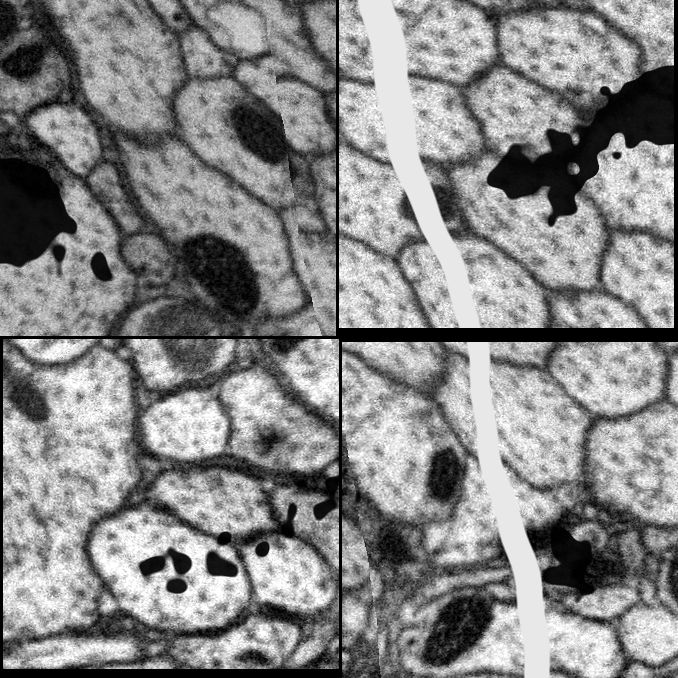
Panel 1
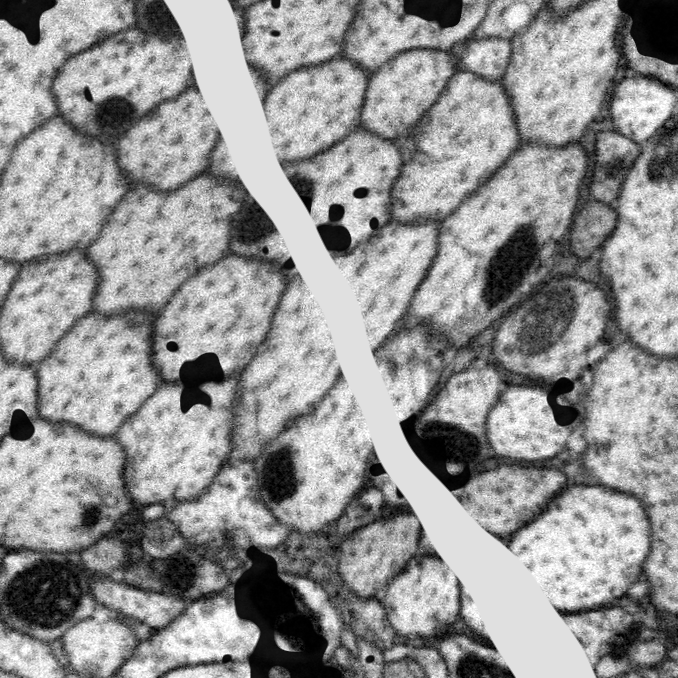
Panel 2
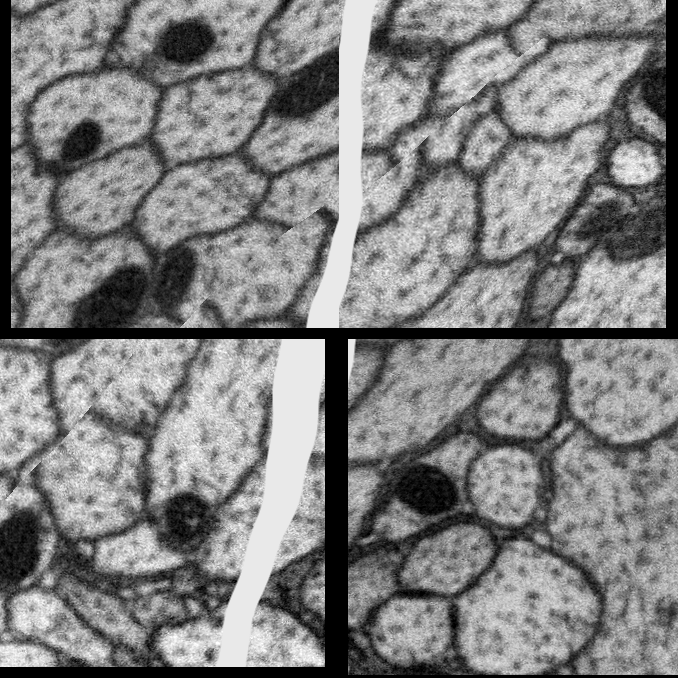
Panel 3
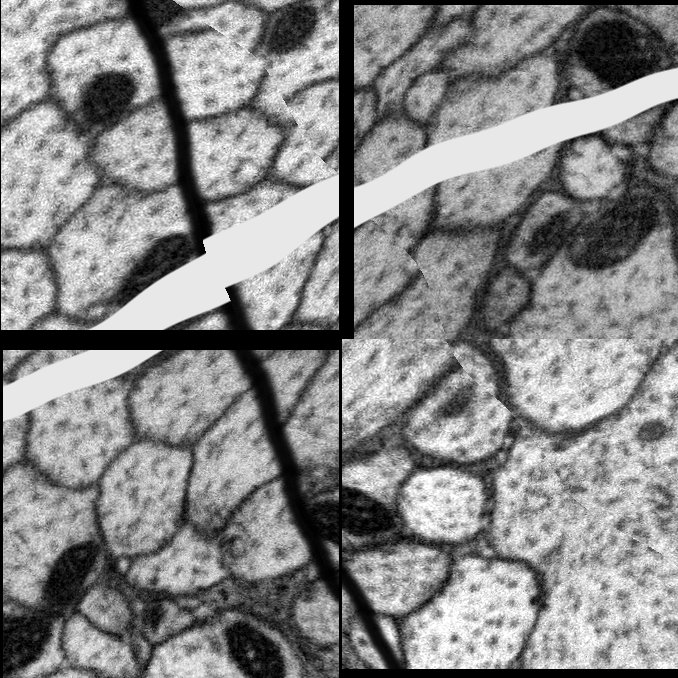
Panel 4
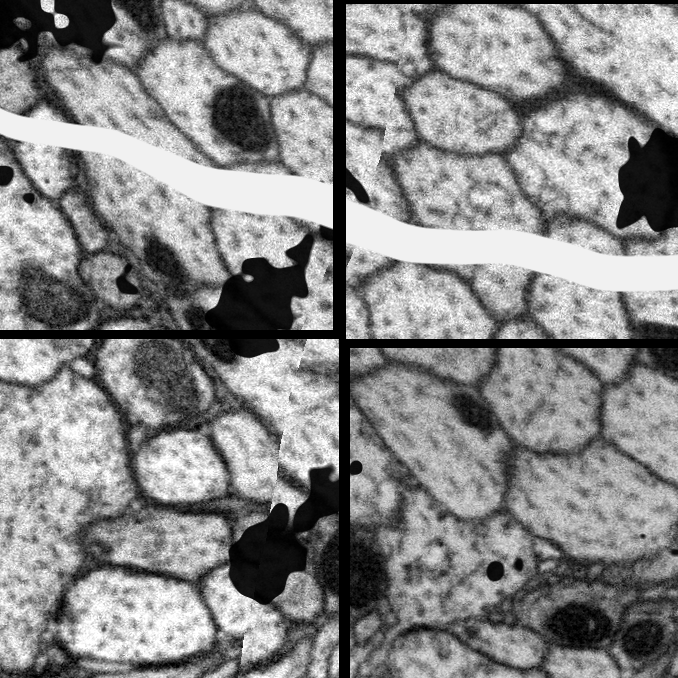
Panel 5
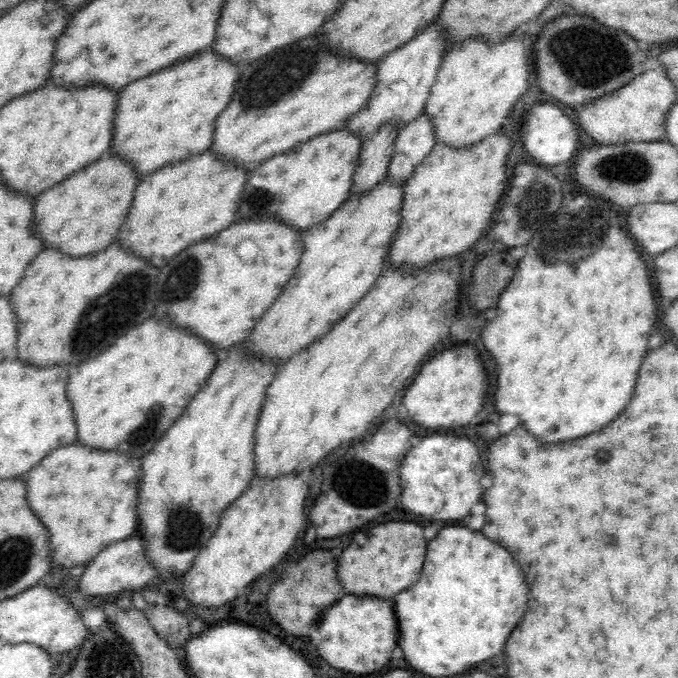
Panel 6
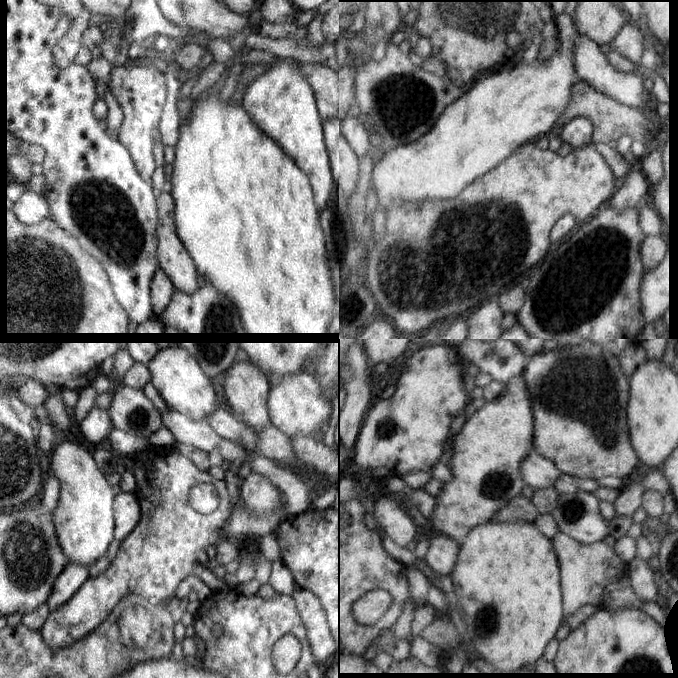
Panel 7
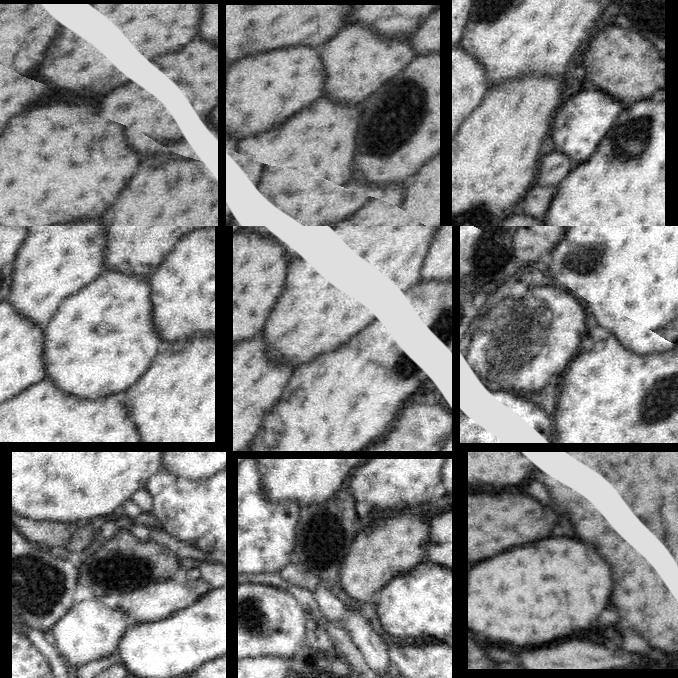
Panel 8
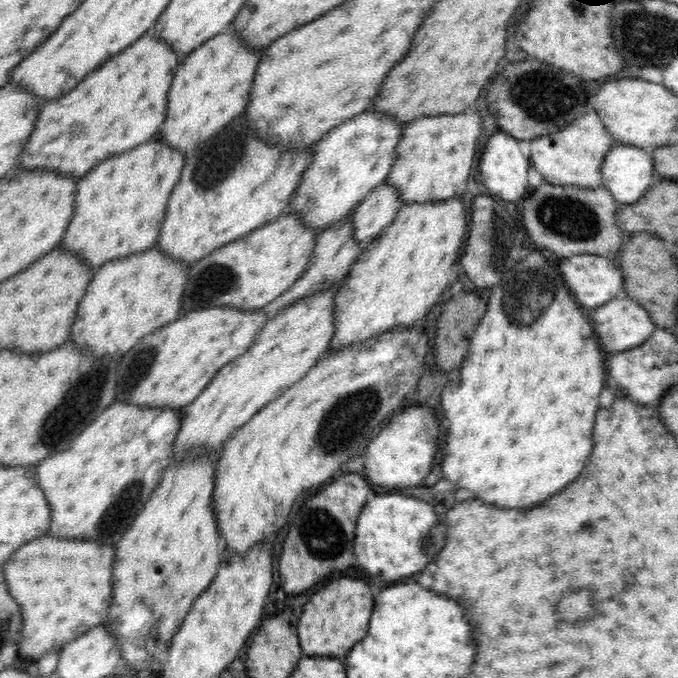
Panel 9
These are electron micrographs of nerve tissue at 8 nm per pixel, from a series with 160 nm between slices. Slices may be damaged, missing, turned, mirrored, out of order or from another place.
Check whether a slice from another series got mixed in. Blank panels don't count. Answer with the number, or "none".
7

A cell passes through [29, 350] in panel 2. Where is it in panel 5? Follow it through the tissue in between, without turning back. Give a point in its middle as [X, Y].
[578, 304]

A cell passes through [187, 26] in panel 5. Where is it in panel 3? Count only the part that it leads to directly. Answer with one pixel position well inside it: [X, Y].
[489, 136]

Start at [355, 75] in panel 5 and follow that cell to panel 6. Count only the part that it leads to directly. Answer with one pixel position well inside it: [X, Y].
[184, 203]

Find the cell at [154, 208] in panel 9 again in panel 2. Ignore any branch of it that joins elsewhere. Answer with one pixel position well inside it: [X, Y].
[307, 24]

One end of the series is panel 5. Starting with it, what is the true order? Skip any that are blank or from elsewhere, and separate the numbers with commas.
5, 8, 1, 2, 4, 3, 6, 9

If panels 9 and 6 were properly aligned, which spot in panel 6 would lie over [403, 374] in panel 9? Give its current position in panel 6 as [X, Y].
[426, 324]

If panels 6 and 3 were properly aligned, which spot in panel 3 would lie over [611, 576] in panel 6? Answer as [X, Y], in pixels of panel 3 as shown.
[672, 605]

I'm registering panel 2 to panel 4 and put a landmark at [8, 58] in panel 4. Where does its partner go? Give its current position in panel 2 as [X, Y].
[1, 102]

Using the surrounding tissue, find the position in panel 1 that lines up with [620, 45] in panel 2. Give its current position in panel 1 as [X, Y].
[85, 69]

